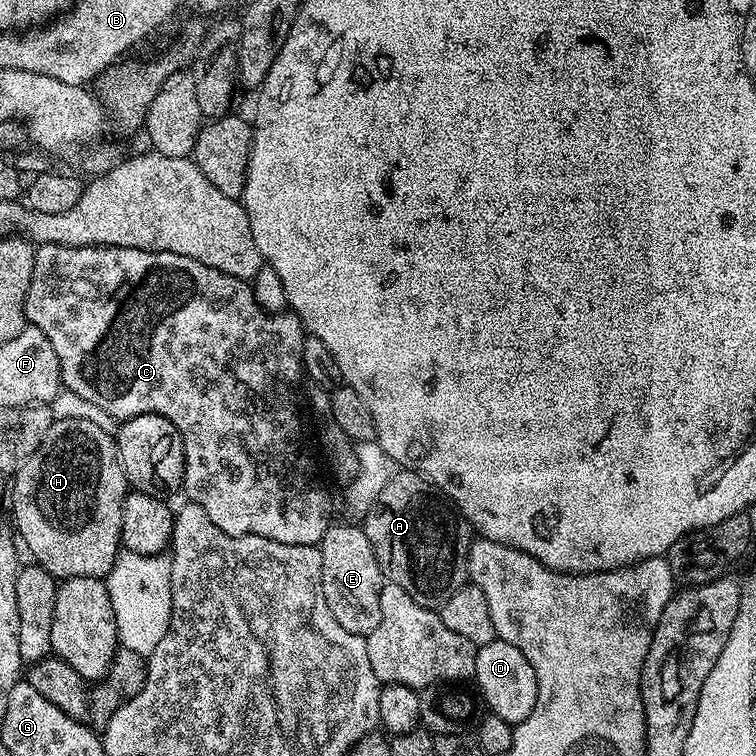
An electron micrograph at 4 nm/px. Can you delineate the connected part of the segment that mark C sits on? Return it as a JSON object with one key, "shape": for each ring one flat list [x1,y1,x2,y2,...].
{"shape":[[41,244,36,248,36,253,34,254,34,274,30,274,30,290,26,290,24,295,24,318,31,327,42,330,42,334,46,334,46,338,50,338,50,346,54,346,54,354,58,356,60,382,65,389,73,391,74,394,80,395,89,402,94,402,95,406,100,406,102,410,106,410,106,413,116,417,120,422,129,420,131,416,141,416,142,414,158,414,162,418,174,422,184,447,184,482,182,492,188,495,185,497,191,503,202,506,202,510,206,510,206,518,210,518,210,522,214,522,214,526,218,526,218,530,222,530,231,536,261,536,262,538,270,538,274,542,293,544,294,546,319,545,320,540,326,534,328,525,333,523,334,516,332,516,332,500,328,497,327,490,320,485,320,480,316,477,315,470,312,469,311,458,304,453,304,432,300,429,300,408,296,405,296,391,300,388,300,380,302,381,300,351,304,345,306,333,304,325,300,323,300,318,295,312,291,310,265,312,262,306,258,306,249,281,239,280,230,274,222,274,222,270,214,270,210,266,206,266,194,258,186,258,182,254,147,252,137,248,106,248,103,246,99,248,59,248,56,244]]}

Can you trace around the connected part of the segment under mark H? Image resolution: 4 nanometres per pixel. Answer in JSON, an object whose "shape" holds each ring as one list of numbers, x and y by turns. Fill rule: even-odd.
{"shape":[[78,418,53,419,45,440,17,469,14,479,11,523,23,547,24,544,28,547,31,559,57,578,107,577,122,551,122,502,130,491,128,479,120,465,120,455,116,452,114,436,94,426,94,423]]}

